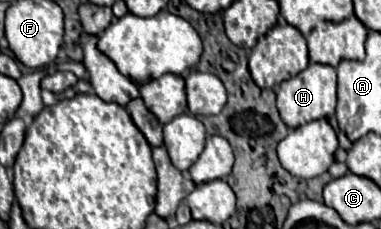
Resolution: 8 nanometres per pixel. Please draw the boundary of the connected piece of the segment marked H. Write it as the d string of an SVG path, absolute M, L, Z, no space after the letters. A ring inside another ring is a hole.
M310 63L296 77L282 81L276 87L276 107L278 107L280 119L290 129L316 121L316 119L330 117L336 109L336 71L334 71L334 67L322 65L322 63Z

